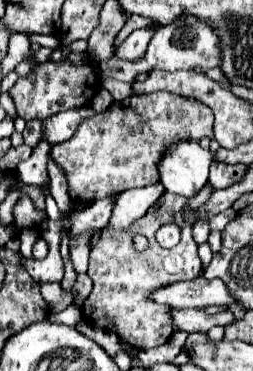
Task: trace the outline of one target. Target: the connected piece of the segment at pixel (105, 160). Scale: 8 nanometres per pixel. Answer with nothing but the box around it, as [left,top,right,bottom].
[50,92,214,206]

